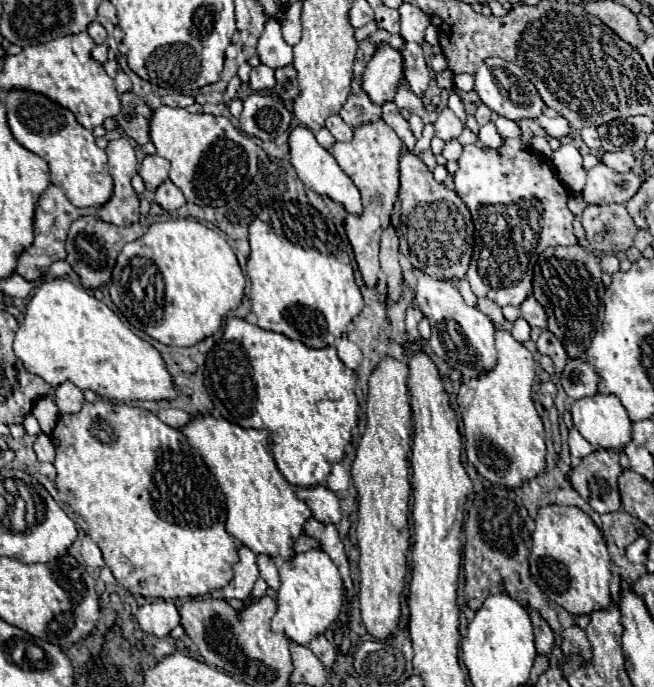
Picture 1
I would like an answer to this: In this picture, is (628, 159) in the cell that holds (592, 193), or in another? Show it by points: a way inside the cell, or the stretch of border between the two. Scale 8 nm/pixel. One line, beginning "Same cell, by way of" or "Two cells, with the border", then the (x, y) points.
Two cells, with the border (601, 161), (604, 164), (606, 164), (606, 166), (612, 168), (612, 170), (616, 170), (616, 172), (626, 173), (636, 170)

